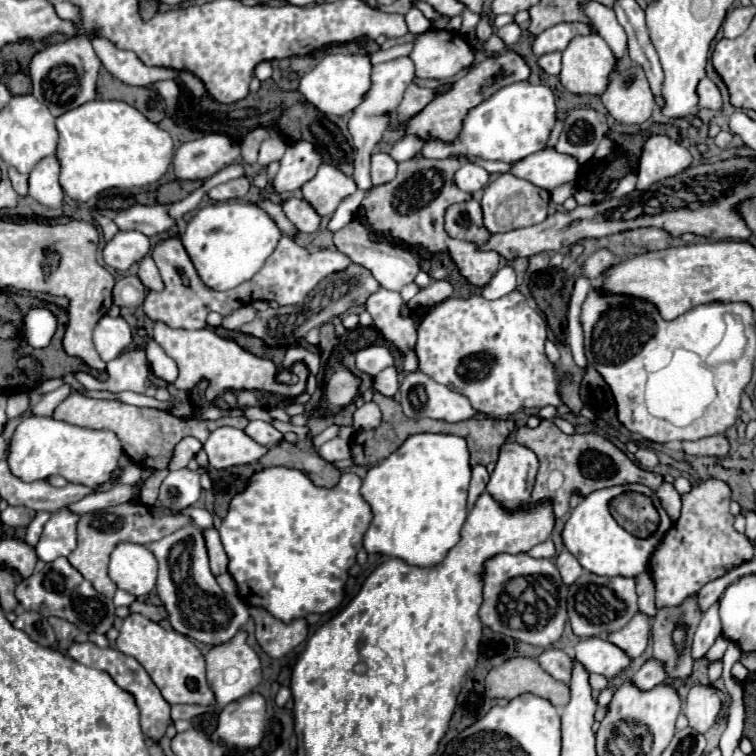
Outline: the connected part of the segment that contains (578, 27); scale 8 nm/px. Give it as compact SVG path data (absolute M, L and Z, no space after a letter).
M571 22L571 24L557 24L545 32L541 32L537 38L535 38L535 44L533 44L533 52L537 56L543 56L543 54L549 54L549 52L563 52L567 48L567 44L575 38L575 36L587 36L587 34L593 34L593 28L591 24L587 22Z

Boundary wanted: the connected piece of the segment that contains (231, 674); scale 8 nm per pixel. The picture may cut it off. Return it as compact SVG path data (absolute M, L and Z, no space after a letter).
M240 630L229 644L219 644L205 654L207 662L207 684L215 694L215 708L221 712L229 702L253 692L261 682L261 662L259 656L247 646L248 633Z

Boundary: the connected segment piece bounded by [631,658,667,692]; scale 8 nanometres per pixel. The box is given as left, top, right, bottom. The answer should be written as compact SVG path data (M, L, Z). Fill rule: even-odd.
M647 660L643 666L641 666L641 670L631 678L631 684L633 686L637 686L639 690L651 690L651 688L655 688L657 684L661 684L661 682L665 682L667 680L667 676L665 676L665 670L661 668L661 664L657 664L657 660Z

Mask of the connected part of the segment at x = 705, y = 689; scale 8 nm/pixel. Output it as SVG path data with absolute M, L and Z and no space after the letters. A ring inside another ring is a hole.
M697 684L689 690L687 704L685 704L685 716L693 730L705 734L715 724L719 710L721 710L721 700L715 688Z

